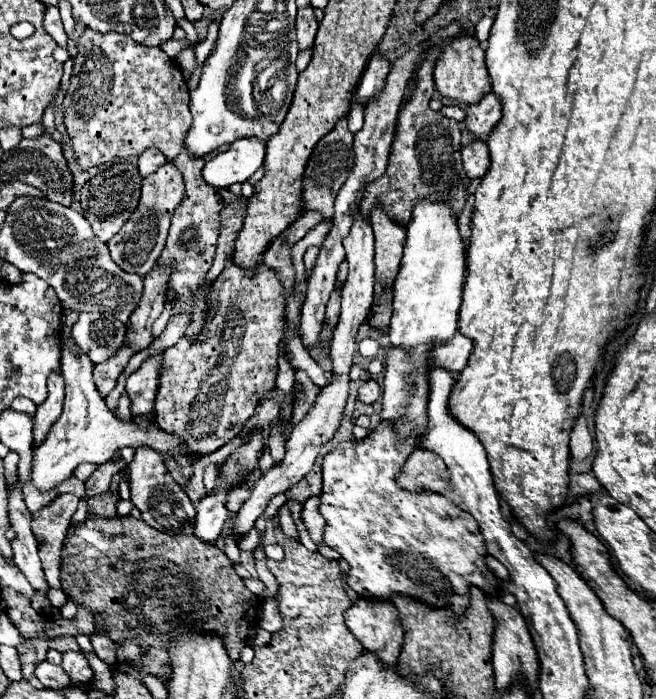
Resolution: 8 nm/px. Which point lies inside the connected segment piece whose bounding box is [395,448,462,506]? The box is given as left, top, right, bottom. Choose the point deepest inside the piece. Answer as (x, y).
(423, 472)

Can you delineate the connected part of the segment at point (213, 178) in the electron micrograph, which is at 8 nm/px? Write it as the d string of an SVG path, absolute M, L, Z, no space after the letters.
M237 140L235 144L229 146L229 150L221 152L205 162L203 178L213 188L229 188L235 182L243 184L253 172L257 172L263 166L263 160L265 160L265 146L259 144L259 140Z

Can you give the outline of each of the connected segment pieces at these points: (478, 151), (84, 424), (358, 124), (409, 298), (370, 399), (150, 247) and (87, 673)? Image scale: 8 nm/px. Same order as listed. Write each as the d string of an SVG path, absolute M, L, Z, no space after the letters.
M475 140L469 146L463 146L461 156L463 156L463 168L467 178L475 180L487 174L491 166L491 158L489 158L489 148L483 140Z
M63 348L63 358L61 358L61 370L65 378L65 406L63 406L63 416L55 422L55 428L51 428L47 440L39 446L33 448L33 484L37 488L53 488L67 478L73 476L73 470L83 464L83 462L93 462L93 464L105 464L109 462L115 452L121 448L139 448L139 446L149 446L157 452L173 452L179 450L187 454L183 444L175 440L175 436L163 432L159 426L149 424L149 426L135 426L133 420L121 422L105 404L105 400L99 396L95 384L93 384L93 362L91 358L77 348L75 352Z
M353 102L351 110L349 110L349 116L347 116L347 122L349 122L349 130L355 134L363 128L363 106Z
M421 200L413 208L411 222L407 224L407 242L405 252L401 260L401 270L395 280L395 298L393 298L393 318L391 318L391 330L389 340L393 346L401 346L405 350L415 348L417 344L435 344L435 342L447 342L457 332L457 316L461 308L461 294L463 294L463 282L465 282L465 270L467 270L467 248L463 244L463 238L459 234L457 218L453 216L453 210L445 202L431 202Z
M367 380L367 384L361 384L359 388L359 400L363 404L373 404L381 396L381 388L375 380Z
M165 162L157 172L143 178L139 206L131 214L131 220L127 220L127 224L107 242L111 258L119 268L139 276L145 276L149 270L155 268L155 262L159 258L159 252L163 250L171 226L171 216L175 208L183 202L183 194L185 194L183 174L171 162Z
M65 652L61 666L71 676L71 680L77 680L77 682L91 680L91 668L83 652Z

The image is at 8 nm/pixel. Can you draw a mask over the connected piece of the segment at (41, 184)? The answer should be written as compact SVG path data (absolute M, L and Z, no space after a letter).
M57 93L53 96L53 102L47 106L45 114L43 114L43 124L45 124L45 134L41 138L35 138L35 140L21 140L21 144L9 152L3 154L3 164L1 164L1 182L7 184L9 180L21 180L21 182L27 182L39 190L43 190L47 194L49 200L57 202L57 204L63 204L63 206L71 206L73 204L73 174L71 170L67 168L67 160L63 156L63 150L61 146L51 138L51 134L55 132L55 98Z

